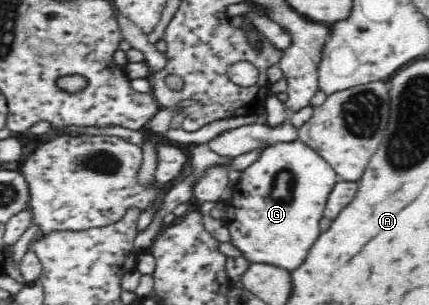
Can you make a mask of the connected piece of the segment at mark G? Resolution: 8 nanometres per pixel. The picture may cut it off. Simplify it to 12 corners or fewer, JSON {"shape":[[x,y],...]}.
{"shape":[[276,142],[226,202],[232,245],[296,270],[320,236],[336,171]]}

